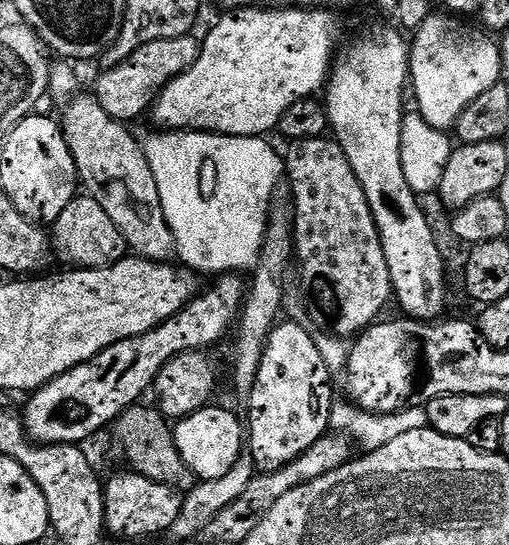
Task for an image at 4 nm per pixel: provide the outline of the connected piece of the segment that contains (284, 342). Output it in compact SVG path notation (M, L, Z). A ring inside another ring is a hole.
M279 322L274 325L266 339L256 386L248 401L248 454L259 473L275 472L288 466L321 436L327 435L336 403L330 376L332 369L320 354L313 335L310 337L298 324Z

